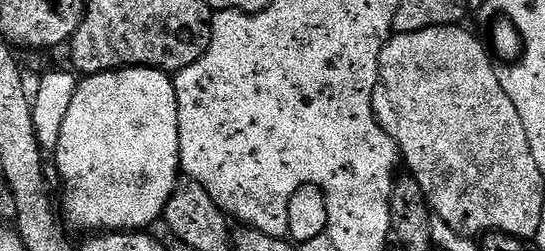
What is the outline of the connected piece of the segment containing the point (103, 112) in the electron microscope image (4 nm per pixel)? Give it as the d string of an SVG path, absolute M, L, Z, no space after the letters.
M114 69L108 73L98 73L92 77L84 76L82 80L75 86L75 94L73 95L73 103L69 103L69 111L65 111L65 123L61 123L61 139L57 143L57 147L53 151L53 165L57 170L58 180L63 180L63 205L61 201L61 213L65 218L66 224L72 225L75 229L84 229L87 235L102 235L104 233L134 233L136 231L147 231L152 227L151 224L156 220L157 222L162 218L165 207L169 203L169 199L173 195L175 185L181 179L181 170L179 167L179 152L181 151L181 143L179 142L179 124L177 123L177 91L175 90L175 82L166 73L162 73L160 69Z

